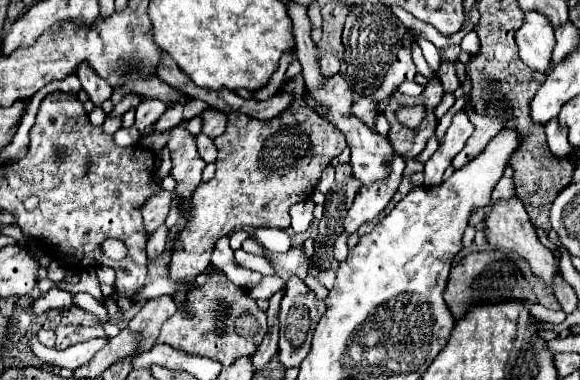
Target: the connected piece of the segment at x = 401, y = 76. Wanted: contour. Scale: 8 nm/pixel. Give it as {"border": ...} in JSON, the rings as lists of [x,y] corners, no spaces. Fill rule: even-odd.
{"border":[[[400,49],[396,61],[392,63],[390,71],[386,73],[382,85],[372,93],[374,101],[384,101],[390,97],[390,93],[402,83],[402,81],[414,81],[414,61],[410,57],[408,49]]]}

